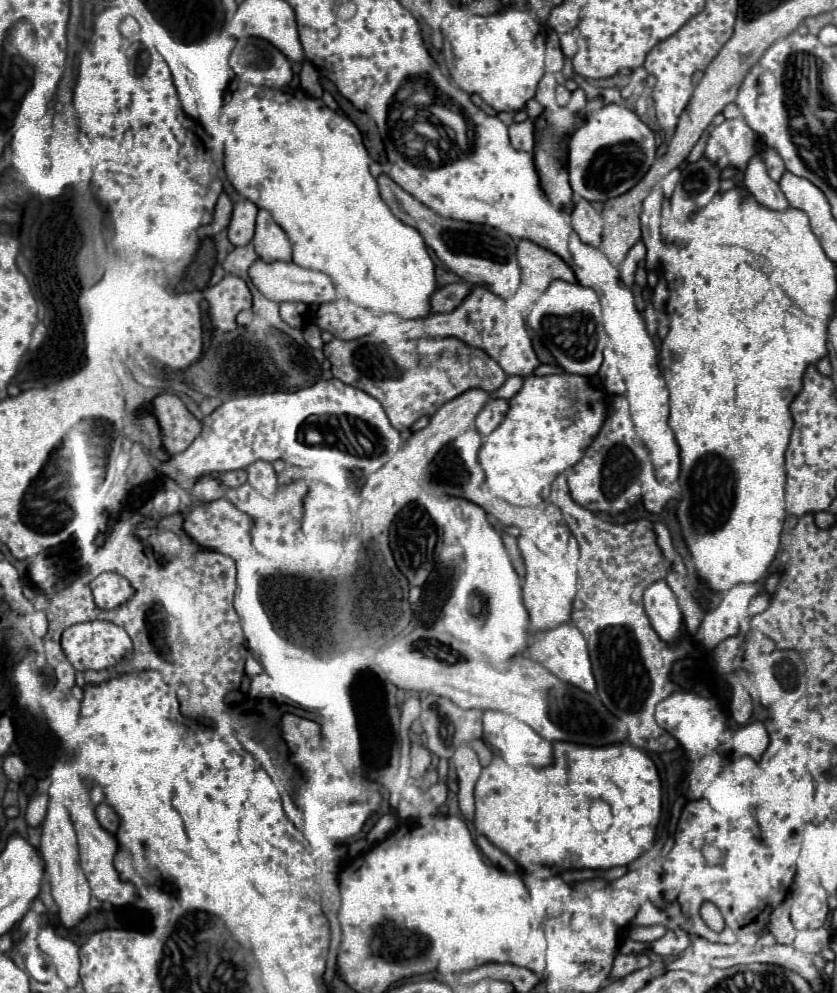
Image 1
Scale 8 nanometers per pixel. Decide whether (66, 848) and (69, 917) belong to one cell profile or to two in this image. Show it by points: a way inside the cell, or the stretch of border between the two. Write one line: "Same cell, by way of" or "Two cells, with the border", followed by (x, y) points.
Same cell, by way of (63, 885), (59, 894)

